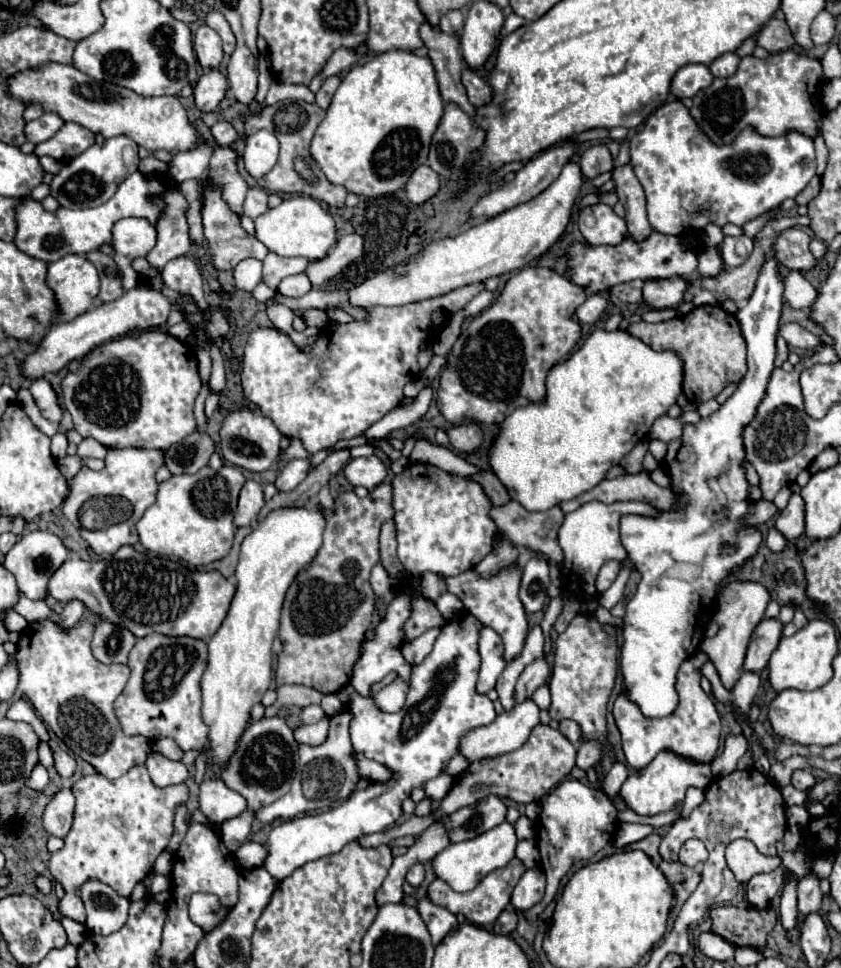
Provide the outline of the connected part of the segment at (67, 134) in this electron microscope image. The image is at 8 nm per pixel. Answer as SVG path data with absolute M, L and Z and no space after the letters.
M64 124L58 130L58 134L54 134L54 138L38 144L34 152L38 156L52 156L58 162L70 162L92 144L94 144L94 134L88 134L84 126Z

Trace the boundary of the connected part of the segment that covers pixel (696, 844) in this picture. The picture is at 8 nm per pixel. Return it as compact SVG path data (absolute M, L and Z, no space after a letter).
M692 838L692 840L686 840L686 842L684 842L684 846L682 846L682 850L680 850L680 862L682 862L684 866L698 868L706 858L708 858L708 850L706 850L706 846L702 844L702 840Z

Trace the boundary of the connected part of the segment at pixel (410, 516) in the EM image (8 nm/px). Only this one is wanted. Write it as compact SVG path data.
M408 464L404 472L396 474L392 480L394 486L394 522L398 530L398 560L402 562L404 570L412 576L424 574L424 572L436 572L454 576L462 570L474 568L484 556L492 550L492 538L496 536L498 528L494 526L492 518L488 516L492 504L486 498L480 484L446 474L444 470L438 470L432 464Z

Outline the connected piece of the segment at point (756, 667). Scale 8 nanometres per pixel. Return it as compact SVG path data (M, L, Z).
M762 620L754 634L752 634L752 642L748 646L748 654L746 654L746 662L744 662L744 670L750 672L760 672L762 668L766 668L772 652L778 648L778 642L782 638L782 622L780 620Z

